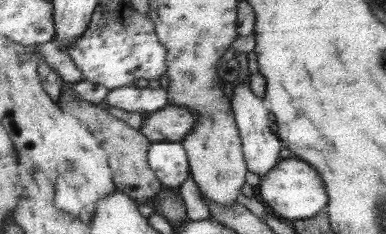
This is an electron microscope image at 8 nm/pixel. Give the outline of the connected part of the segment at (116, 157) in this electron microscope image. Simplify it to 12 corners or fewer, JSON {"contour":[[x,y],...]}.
{"contour":[[62,84],[56,103],[103,144],[116,190],[148,203],[162,185],[140,131]]}

